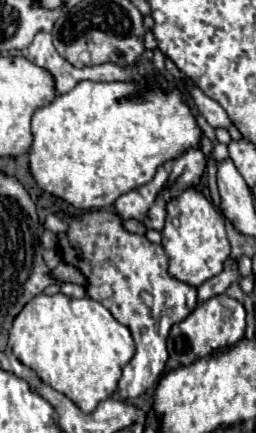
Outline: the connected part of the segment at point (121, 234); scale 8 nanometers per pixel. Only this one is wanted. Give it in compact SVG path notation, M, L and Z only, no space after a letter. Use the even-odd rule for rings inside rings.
M90 210L80 216L58 216L68 224L68 232L58 234L58 252L62 262L74 264L86 278L88 298L106 306L112 316L132 332L136 354L124 366L118 392L122 398L138 398L154 386L164 372L168 360L166 336L172 324L184 320L192 312L186 298L190 286L168 274L168 258L162 244L152 244L146 236L128 232L118 214ZM144 294L152 298L150 304L144 300Z

